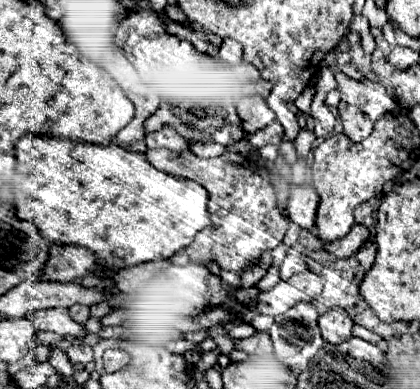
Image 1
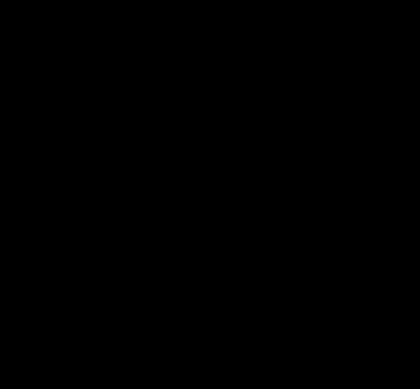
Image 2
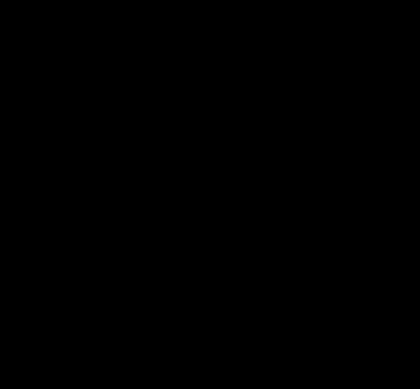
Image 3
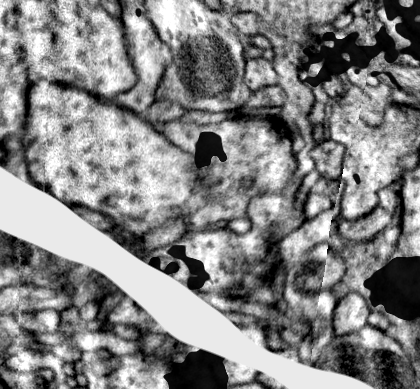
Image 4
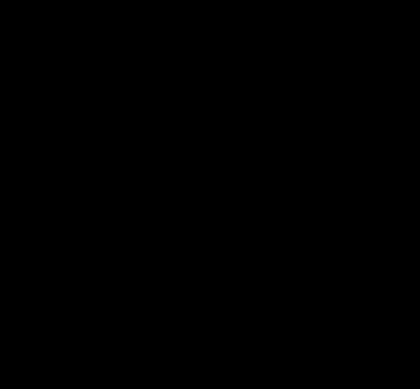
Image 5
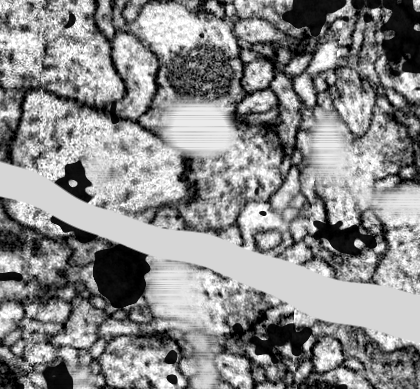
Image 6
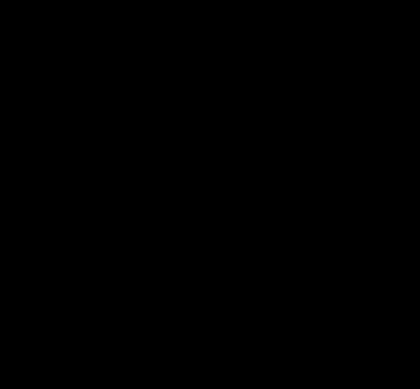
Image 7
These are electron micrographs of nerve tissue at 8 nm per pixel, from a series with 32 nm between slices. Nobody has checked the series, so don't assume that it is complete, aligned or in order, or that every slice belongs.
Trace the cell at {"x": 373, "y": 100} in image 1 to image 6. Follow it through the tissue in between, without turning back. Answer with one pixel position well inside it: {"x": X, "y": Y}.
{"x": 352, "y": 106}

